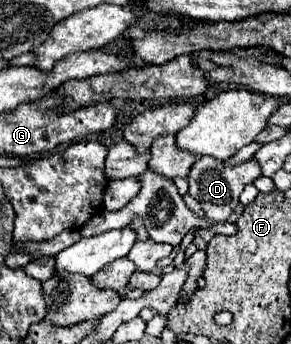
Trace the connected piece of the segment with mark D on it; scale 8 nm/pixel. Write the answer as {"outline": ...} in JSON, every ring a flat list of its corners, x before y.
{"outline":[[202,156,190,170,188,174,188,182,190,182,190,196,194,196,206,218,212,220,212,222,226,222,230,218,230,214,236,210,238,206,238,198,244,190,244,186,248,184,254,184,254,180,260,178,260,168,254,160,248,160,240,166,224,166,220,164,220,160,214,160,210,156]]}

